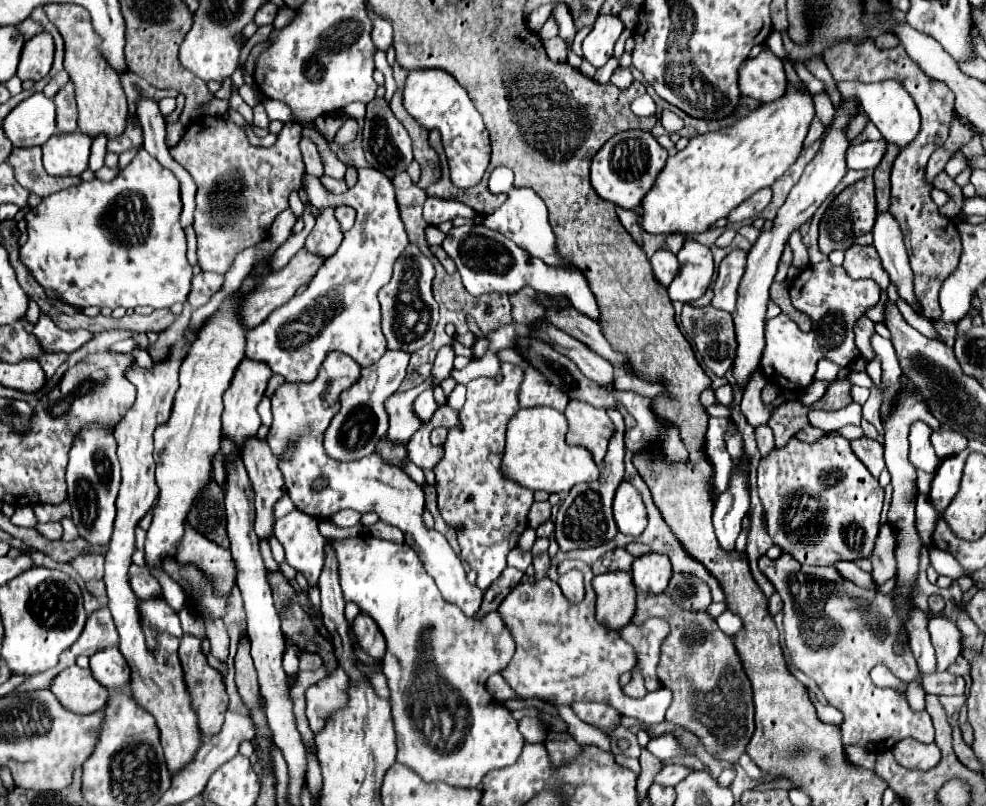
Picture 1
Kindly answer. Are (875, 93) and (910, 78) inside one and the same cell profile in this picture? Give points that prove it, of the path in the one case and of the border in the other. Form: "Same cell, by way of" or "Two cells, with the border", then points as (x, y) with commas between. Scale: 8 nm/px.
Two cells, with the border (837, 83), (840, 81), (859, 81), (868, 84), (884, 82), (885, 80), (900, 82), (915, 101), (915, 106), (920, 112), (921, 129), (919, 134)

